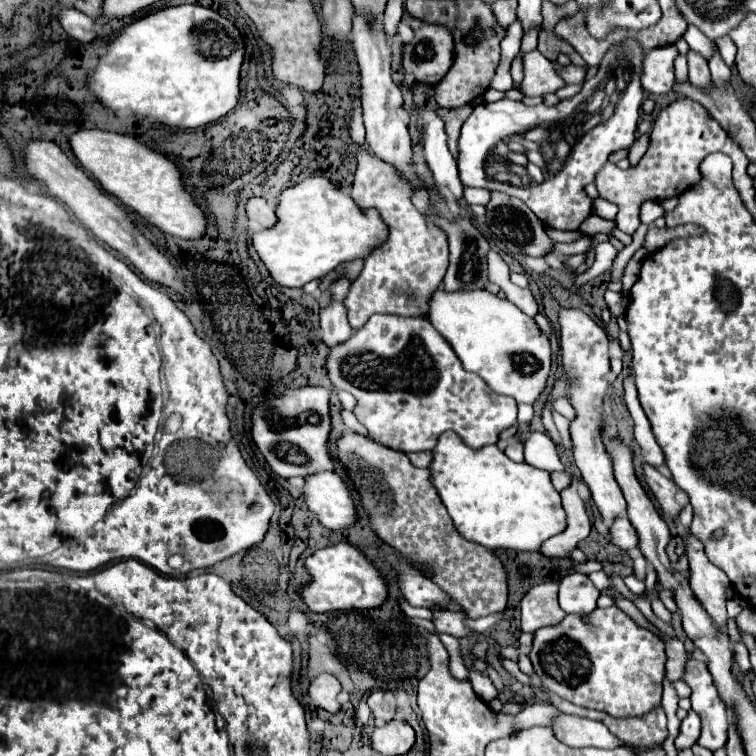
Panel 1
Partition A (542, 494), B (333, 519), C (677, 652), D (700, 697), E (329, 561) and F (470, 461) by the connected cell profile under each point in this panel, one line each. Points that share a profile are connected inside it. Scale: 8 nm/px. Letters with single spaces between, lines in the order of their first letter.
A F
B
C
D
E

